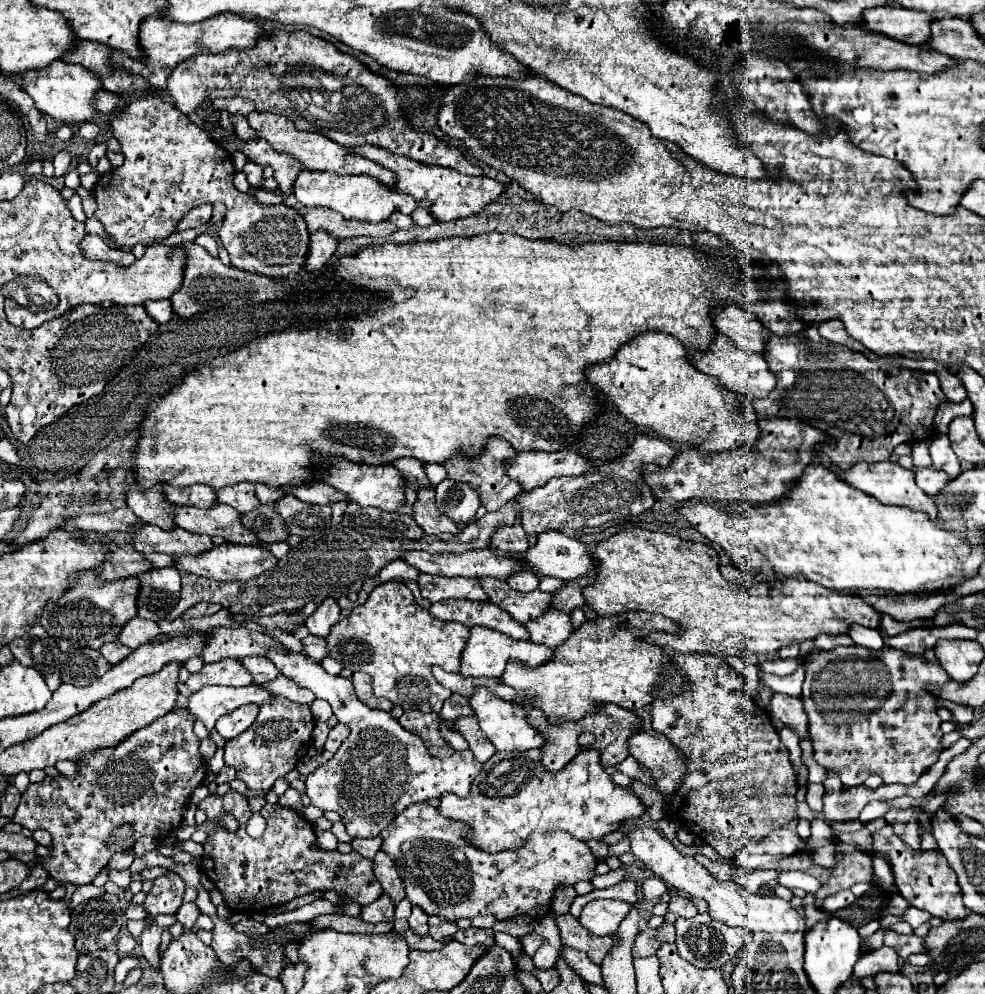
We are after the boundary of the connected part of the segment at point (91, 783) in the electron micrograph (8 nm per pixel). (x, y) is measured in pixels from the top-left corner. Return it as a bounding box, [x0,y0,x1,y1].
[12,708,208,886]

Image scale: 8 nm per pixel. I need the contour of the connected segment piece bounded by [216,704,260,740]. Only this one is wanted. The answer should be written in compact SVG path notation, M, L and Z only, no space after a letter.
M246 704L246 706L240 706L236 708L232 714L226 714L224 718L220 718L216 722L216 730L226 738L226 740L232 740L236 738L238 734L242 734L244 730L248 730L248 726L252 726L252 722L256 720L260 712L260 706L258 704Z

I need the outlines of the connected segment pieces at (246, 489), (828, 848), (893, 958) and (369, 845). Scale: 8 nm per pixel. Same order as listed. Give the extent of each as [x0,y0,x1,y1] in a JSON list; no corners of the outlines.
[[216,482,260,512],[812,842,836,868],[856,946,900,978],[352,836,382,858]]

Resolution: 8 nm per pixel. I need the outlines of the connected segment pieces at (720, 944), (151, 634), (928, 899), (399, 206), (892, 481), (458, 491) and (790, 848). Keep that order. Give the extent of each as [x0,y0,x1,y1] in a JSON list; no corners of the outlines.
[[674,914,752,968],[120,618,160,648],[872,822,968,920],[294,170,428,222],[840,460,938,520],[436,478,480,524],[760,828,805,856]]

